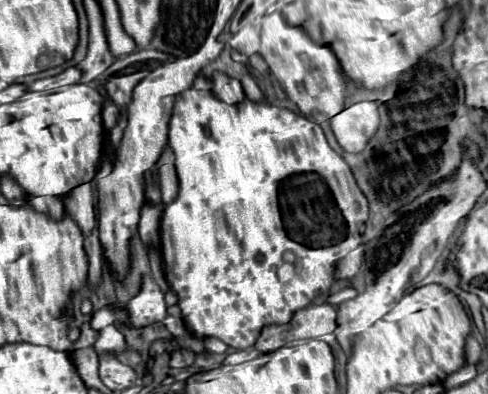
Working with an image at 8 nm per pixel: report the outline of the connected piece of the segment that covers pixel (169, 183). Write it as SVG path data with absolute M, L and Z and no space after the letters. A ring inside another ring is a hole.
M173 164L159 166L159 184L163 194L163 204L171 204L177 196L177 172Z

